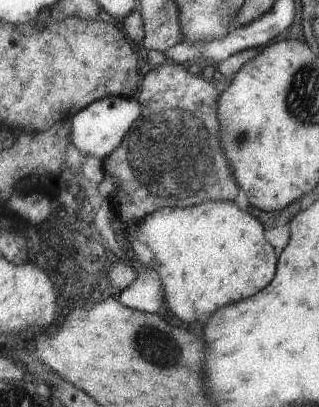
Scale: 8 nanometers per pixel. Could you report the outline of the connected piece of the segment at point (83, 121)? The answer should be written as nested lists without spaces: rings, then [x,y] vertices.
[[[107,97],[95,101],[71,119],[70,146],[73,144],[84,156],[96,156],[104,160],[125,141],[129,131],[142,115],[142,110],[141,102],[134,97]]]

